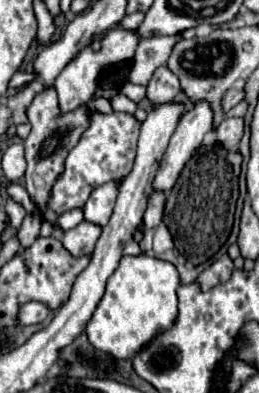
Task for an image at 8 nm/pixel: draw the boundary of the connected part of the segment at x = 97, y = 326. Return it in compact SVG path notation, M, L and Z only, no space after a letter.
M139 254L123 256L113 276L107 280L105 294L97 304L85 334L95 348L115 358L135 356L153 336L173 326L177 318L179 272L171 262Z

